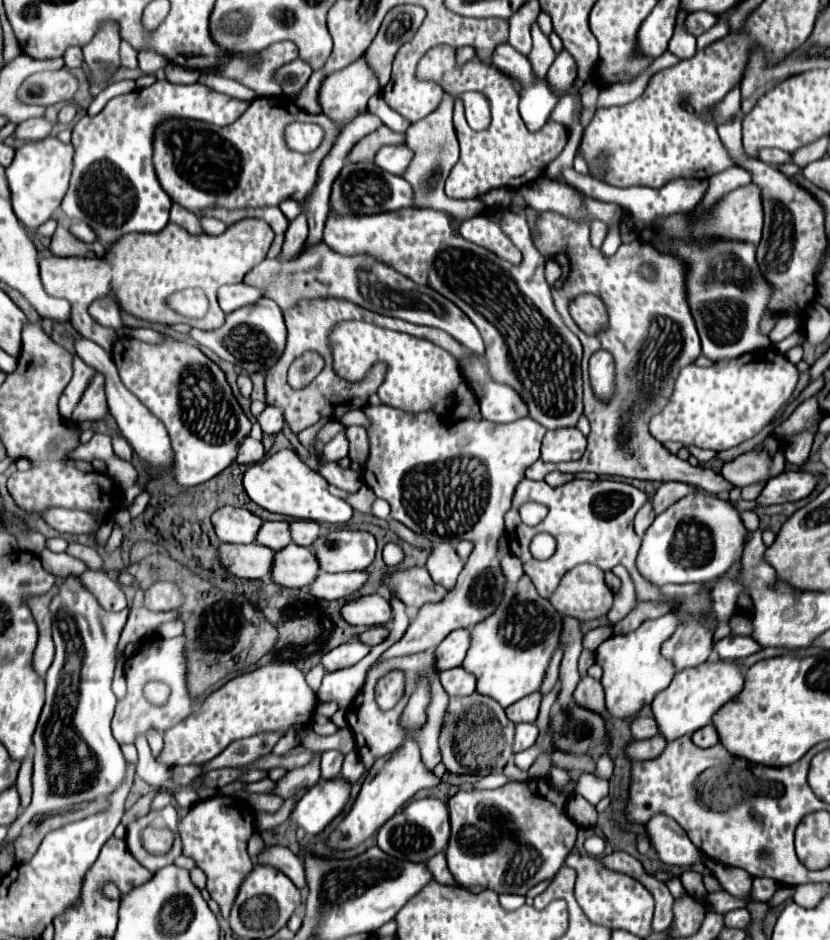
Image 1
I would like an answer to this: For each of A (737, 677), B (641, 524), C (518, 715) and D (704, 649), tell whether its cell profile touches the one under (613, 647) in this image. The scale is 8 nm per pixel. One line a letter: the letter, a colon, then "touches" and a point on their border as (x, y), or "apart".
A: touches (663, 689)
B: apart
C: apart
D: touches (664, 642)

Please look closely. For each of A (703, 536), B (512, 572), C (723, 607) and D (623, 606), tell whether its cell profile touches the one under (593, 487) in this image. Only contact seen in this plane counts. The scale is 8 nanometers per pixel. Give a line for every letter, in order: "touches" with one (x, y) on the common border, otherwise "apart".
A: touches (657, 584)
B: touches (519, 560)
C: touches (708, 601)
D: touches (632, 583)

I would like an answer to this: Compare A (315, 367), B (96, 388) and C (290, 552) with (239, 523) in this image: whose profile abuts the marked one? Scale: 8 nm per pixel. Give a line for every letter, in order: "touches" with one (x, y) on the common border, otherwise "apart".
A: apart
B: apart
C: apart

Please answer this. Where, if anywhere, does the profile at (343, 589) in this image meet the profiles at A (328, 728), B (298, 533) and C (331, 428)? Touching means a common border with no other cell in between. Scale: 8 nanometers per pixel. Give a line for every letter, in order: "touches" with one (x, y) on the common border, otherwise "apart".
A: apart
B: apart
C: apart

